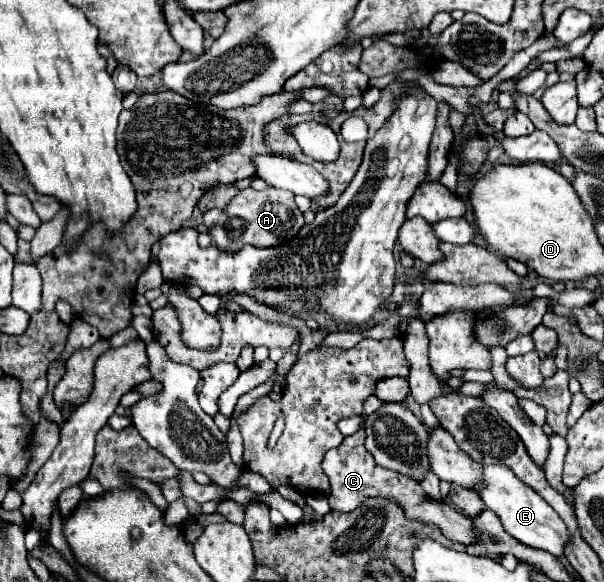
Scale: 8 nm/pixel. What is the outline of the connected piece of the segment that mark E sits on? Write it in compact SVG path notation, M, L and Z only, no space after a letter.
M503 464L483 466L483 480L481 480L481 488L477 490L477 494L483 500L485 508L493 510L499 516L505 532L511 534L515 540L531 548L545 550L557 558L563 556L563 544L569 540L569 532L563 520L533 488L521 482L515 476L515 472L511 472L507 466Z

